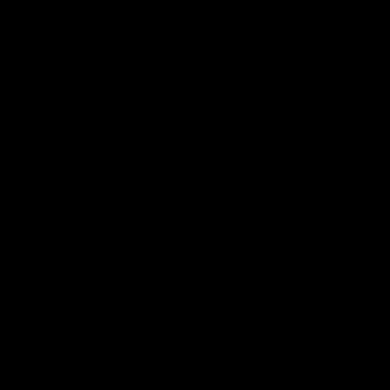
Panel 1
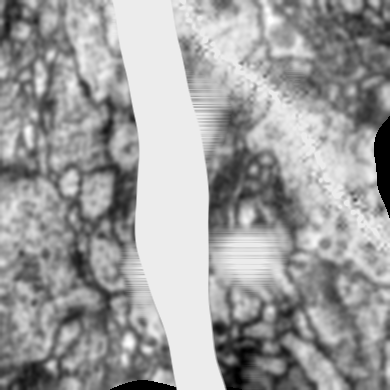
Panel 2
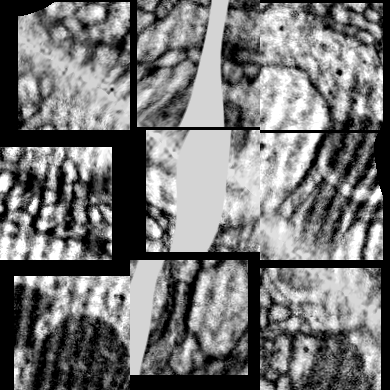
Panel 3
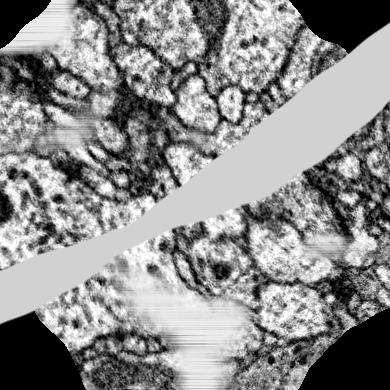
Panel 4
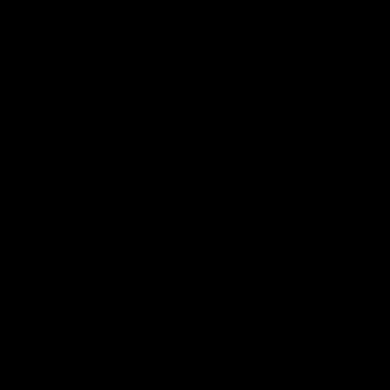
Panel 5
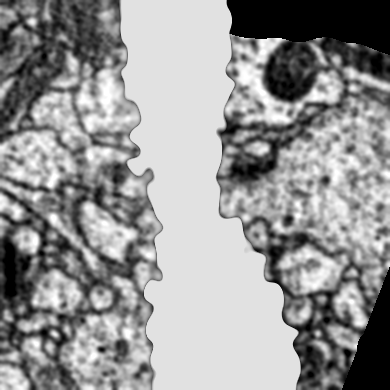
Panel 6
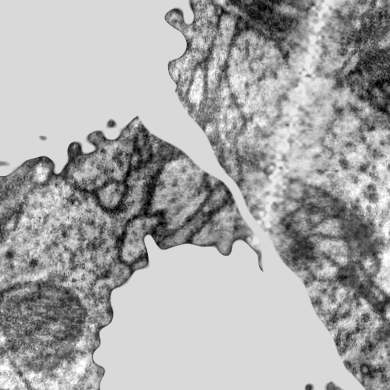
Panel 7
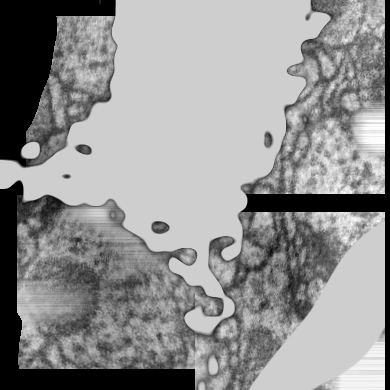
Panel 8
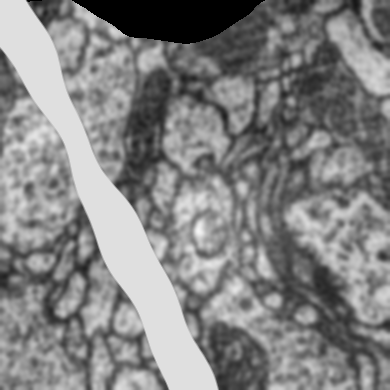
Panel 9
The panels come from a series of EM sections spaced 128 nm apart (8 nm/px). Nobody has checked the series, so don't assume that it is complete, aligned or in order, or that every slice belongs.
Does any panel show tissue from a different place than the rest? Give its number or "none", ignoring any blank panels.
3

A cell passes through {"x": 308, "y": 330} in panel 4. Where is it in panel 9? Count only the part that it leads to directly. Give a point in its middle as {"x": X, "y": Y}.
{"x": 194, "y": 143}

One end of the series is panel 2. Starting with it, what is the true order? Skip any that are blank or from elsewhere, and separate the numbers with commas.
2, 4, 6, 7, 8, 9

